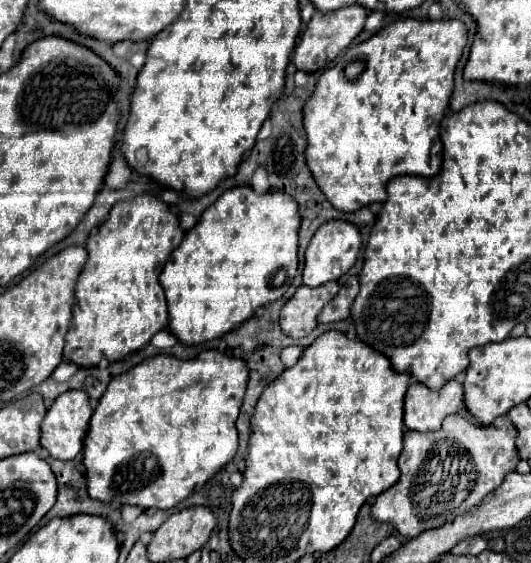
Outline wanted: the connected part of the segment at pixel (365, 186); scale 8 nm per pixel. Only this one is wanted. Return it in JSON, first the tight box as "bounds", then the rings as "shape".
{"bounds":[304,19,468,211],"shape":[[[398,19],[386,27],[382,27],[382,31],[374,33],[370,39],[348,47],[338,61],[326,69],[322,73],[322,77],[318,79],[316,91],[314,95],[308,99],[308,103],[304,105],[304,127],[306,127],[306,135],[308,135],[308,147],[306,147],[306,159],[308,159],[308,167],[316,179],[316,183],[322,187],[324,195],[328,197],[328,201],[344,211],[358,211],[374,201],[386,201],[386,185],[392,177],[396,175],[420,175],[420,177],[434,177],[440,173],[442,167],[442,141],[440,141],[440,121],[448,109],[450,103],[450,95],[454,89],[454,71],[456,65],[462,57],[464,45],[466,45],[468,37],[466,37],[466,27],[462,21],[458,19],[440,19],[440,21],[432,21],[432,19]]]}

